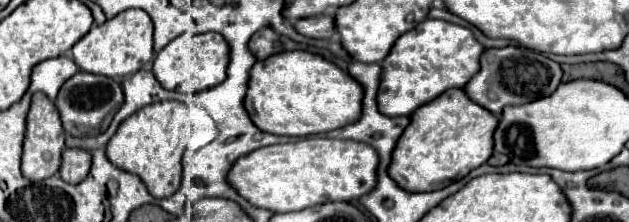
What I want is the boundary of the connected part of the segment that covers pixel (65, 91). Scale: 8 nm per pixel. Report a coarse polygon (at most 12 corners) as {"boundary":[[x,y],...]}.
{"boundary":[[78,72],[58,92],[72,136],[102,130],[124,104],[118,80]]}

